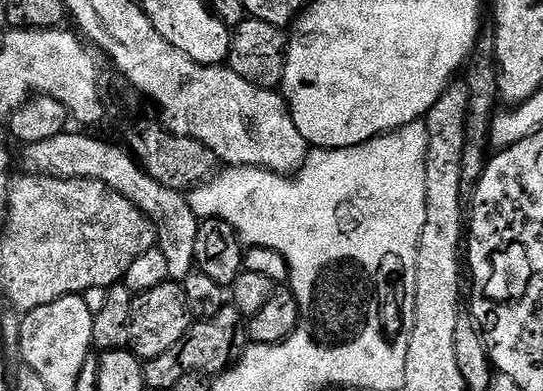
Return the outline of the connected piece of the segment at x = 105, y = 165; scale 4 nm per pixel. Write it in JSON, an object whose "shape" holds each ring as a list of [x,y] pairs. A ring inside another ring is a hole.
{"shape":[[[71,129],[57,137],[49,137],[49,141],[26,144],[20,151],[23,152],[20,155],[18,152],[17,163],[18,166],[19,163],[23,166],[22,170],[26,174],[48,175],[54,179],[92,179],[93,181],[101,181],[109,189],[121,193],[126,199],[136,203],[141,209],[141,213],[148,215],[151,218],[151,223],[155,226],[157,249],[165,257],[168,280],[182,281],[185,277],[189,277],[191,271],[196,270],[195,245],[197,243],[197,229],[201,220],[193,213],[184,192],[169,189],[165,185],[161,185],[161,181],[153,181],[153,177],[149,177],[149,173],[145,173],[143,168],[136,163],[130,150],[121,145],[118,147],[115,143],[106,143],[103,139],[94,139],[91,135],[78,135],[74,129]]]}

